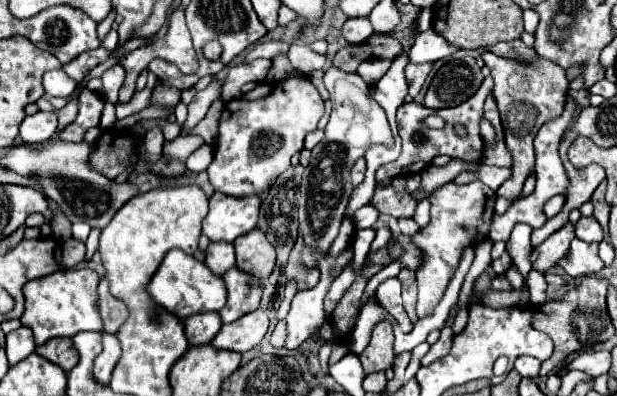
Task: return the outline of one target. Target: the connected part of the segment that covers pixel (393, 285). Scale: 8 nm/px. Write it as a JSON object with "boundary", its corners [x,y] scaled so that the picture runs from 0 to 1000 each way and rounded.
{"boundary":[[[643,699],[624,705],[611,725],[611,755],[614,755],[618,775],[650,821],[653,841],[663,841],[669,831],[669,816],[663,811],[663,801],[656,795],[656,780],[650,770],[650,715]]]}

